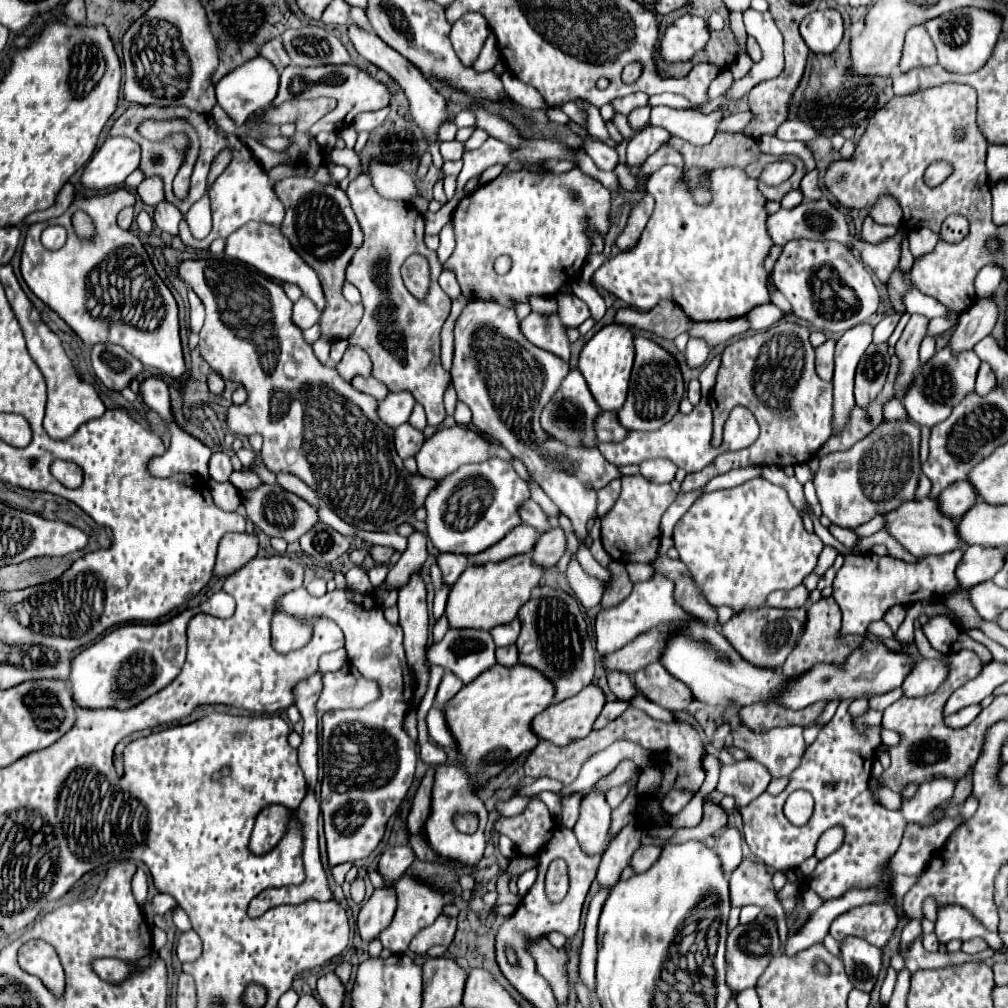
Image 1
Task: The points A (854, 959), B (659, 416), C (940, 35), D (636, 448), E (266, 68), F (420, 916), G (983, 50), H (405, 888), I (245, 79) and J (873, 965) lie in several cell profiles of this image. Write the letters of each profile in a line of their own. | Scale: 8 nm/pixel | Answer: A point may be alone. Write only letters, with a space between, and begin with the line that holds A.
A J
B
C G
D
E I
F H

